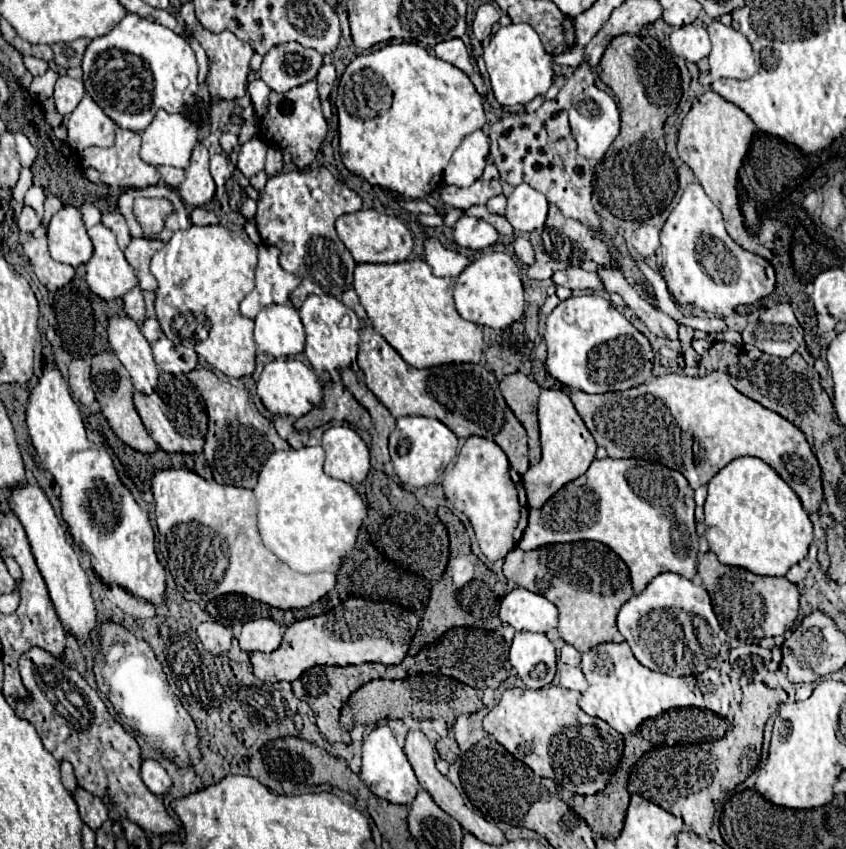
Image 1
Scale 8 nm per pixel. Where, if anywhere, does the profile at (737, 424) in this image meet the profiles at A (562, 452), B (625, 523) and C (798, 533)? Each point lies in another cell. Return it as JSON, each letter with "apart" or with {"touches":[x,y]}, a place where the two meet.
{"A":{"touches":[582,419]},"B":{"touches":[658,463]},"C":{"touches":[774,471]}}

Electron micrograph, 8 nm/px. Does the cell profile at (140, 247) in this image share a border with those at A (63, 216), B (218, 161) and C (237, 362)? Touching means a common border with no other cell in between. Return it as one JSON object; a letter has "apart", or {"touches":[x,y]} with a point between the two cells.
{"A":"apart","B":"apart","C":{"touches":[150,266]}}

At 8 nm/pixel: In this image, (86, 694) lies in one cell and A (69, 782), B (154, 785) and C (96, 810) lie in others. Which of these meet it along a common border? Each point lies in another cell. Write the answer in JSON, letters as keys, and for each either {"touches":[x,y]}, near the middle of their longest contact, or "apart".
{"A":{"touches":[73,769]},"B":{"touches":[144,782]},"C":{"touches":[97,796]}}

